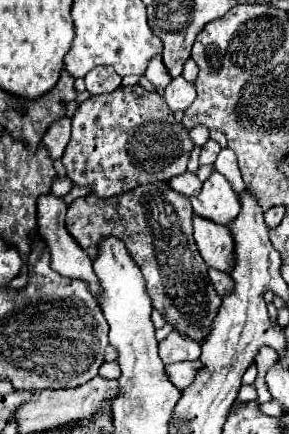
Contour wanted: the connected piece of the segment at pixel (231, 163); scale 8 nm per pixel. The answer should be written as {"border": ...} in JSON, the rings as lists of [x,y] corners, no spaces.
{"border":[[[224,148],[224,150],[218,154],[214,166],[216,166],[216,170],[218,170],[220,174],[224,174],[224,176],[228,178],[228,182],[232,184],[232,188],[236,190],[236,194],[238,194],[238,198],[240,198],[242,192],[246,190],[246,184],[244,184],[244,180],[242,180],[242,176],[240,176],[240,168],[238,168],[238,160],[236,160],[234,150]]]}

